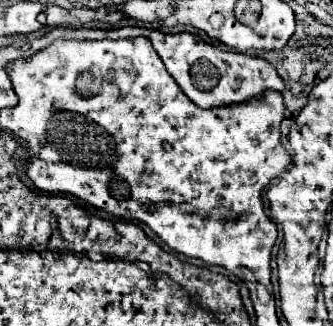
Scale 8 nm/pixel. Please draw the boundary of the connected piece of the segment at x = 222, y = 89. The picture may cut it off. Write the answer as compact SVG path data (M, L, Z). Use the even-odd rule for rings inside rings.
M53 28L49 34L35 38L35 52L39 48L49 46L57 38L77 38L77 40L119 40L119 38L133 38L133 36L147 36L153 42L153 48L161 56L167 72L175 78L179 88L201 108L215 108L215 106L227 106L245 102L249 98L261 96L267 88L283 92L283 80L275 72L275 68L259 58L249 54L235 54L235 52L223 52L213 44L203 42L197 34L179 32L179 34L165 34L161 30L151 28L111 28L111 30L99 30L99 28Z

